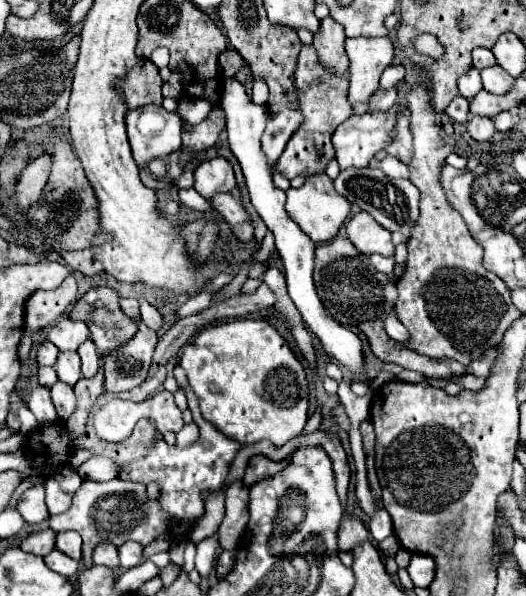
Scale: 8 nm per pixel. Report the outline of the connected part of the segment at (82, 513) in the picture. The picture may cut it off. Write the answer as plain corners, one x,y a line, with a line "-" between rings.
113,479
105,483
83,481
81,489
73,497
69,511
51,517
49,527
53,531
77,531
83,537
83,565
91,567
91,553
97,543
111,541
113,535
135,535
137,543
149,545
167,531
167,521
161,515
157,501
147,501
143,485

